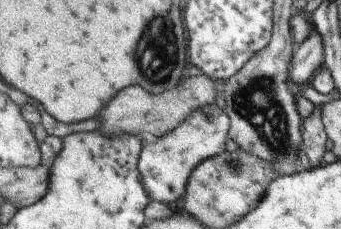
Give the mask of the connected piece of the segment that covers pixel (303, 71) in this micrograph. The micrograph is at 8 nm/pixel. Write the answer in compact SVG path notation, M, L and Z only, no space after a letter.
M313 29L309 37L296 47L290 65L290 83L302 85L310 81L314 74L325 65L324 37L317 29Z

